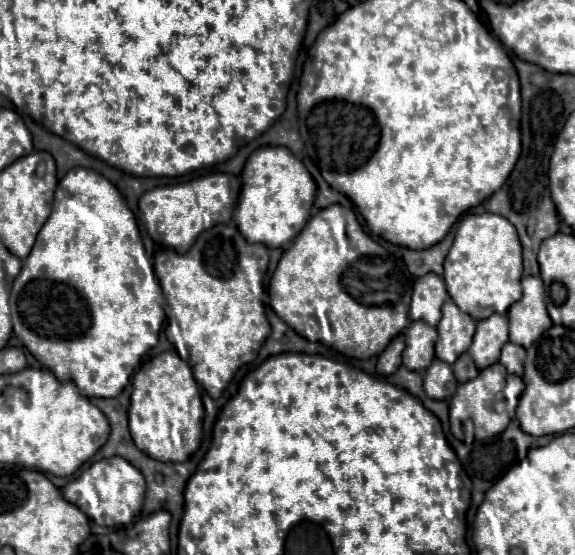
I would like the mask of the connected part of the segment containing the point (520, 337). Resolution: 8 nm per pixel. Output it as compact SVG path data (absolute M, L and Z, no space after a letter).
M525 276L523 298L509 308L509 340L529 348L547 328L553 326L545 308L545 288L541 278Z

